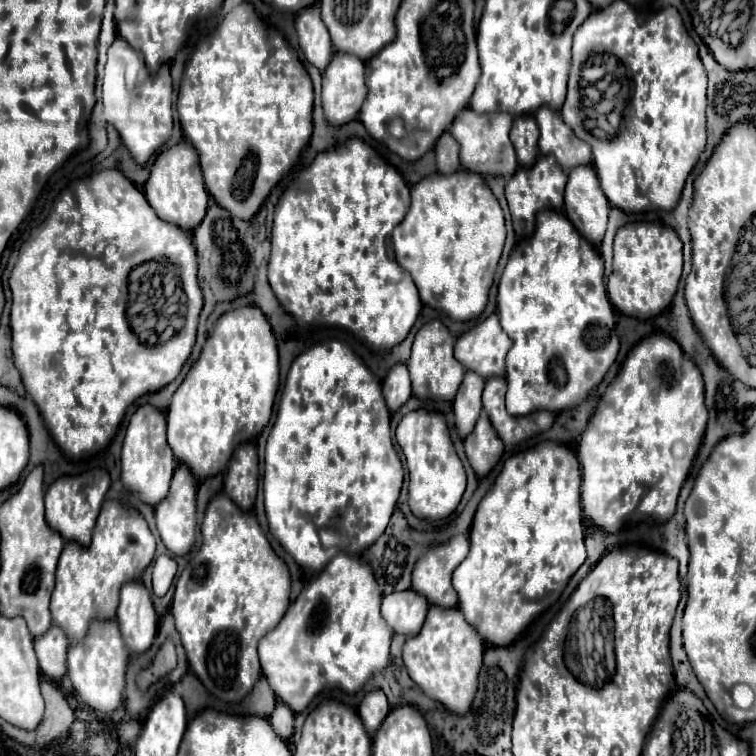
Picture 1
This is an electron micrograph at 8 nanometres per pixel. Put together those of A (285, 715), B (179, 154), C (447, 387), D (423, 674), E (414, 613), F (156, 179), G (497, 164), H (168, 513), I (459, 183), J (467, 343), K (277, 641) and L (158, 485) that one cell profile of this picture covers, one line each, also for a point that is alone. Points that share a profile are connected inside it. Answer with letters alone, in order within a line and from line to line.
A
B F
C
D
E
G
H
I
J
K
L

